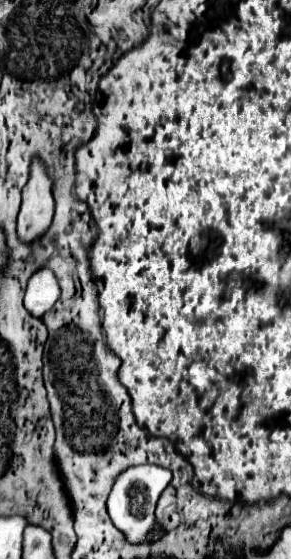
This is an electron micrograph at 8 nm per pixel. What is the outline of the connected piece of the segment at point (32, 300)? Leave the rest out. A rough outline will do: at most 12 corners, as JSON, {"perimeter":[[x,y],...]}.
{"perimeter":[[49,269],[27,283],[25,309],[41,317],[53,309],[61,289]]}

